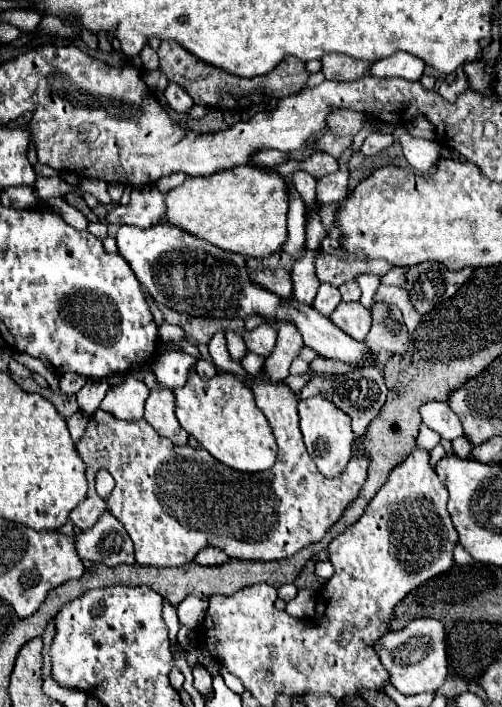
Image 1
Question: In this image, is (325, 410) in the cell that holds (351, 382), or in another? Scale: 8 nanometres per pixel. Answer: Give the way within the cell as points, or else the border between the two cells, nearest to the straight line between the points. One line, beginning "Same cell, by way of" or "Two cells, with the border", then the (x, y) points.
Two cells, with the border (299, 399), (323, 395), (326, 399), (332, 401), (338, 409), (341, 409), (350, 418), (350, 425), (357, 440)

